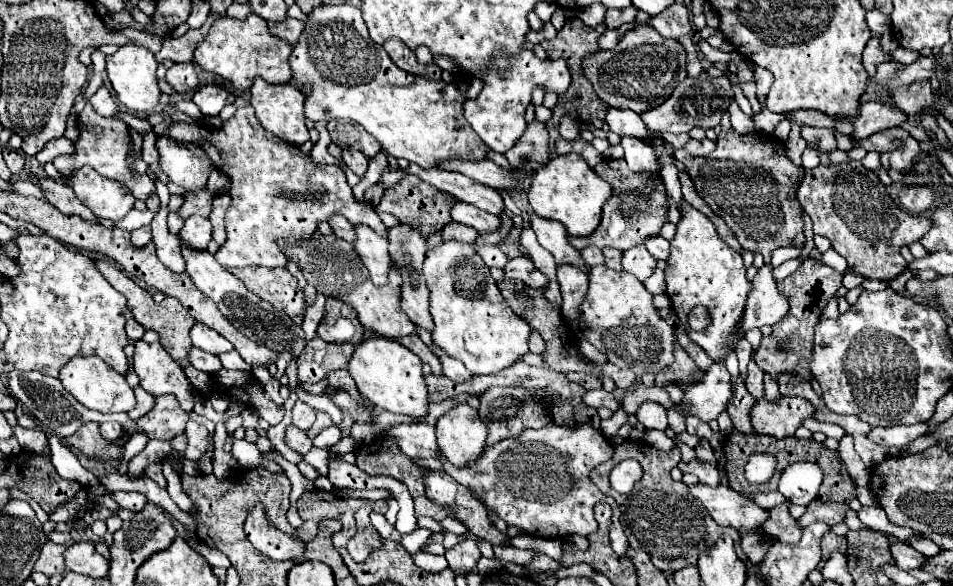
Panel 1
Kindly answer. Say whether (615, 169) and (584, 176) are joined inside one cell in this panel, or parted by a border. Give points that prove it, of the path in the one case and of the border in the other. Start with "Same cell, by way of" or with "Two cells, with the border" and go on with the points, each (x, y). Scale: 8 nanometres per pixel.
Two cells, with the border (568, 236), (584, 237), (592, 235), (601, 222), (605, 203), (613, 196), (613, 190), (609, 183), (602, 180), (595, 173), (594, 169)

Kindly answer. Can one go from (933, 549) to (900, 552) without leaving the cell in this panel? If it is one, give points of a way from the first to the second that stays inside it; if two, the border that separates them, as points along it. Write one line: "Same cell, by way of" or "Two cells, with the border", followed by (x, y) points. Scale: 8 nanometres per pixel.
Two cells, with the border (905, 542), (907, 545), (910, 545), (910, 547), (912, 547), (916, 551), (922, 553), (922, 555), (924, 555), (926, 558)

